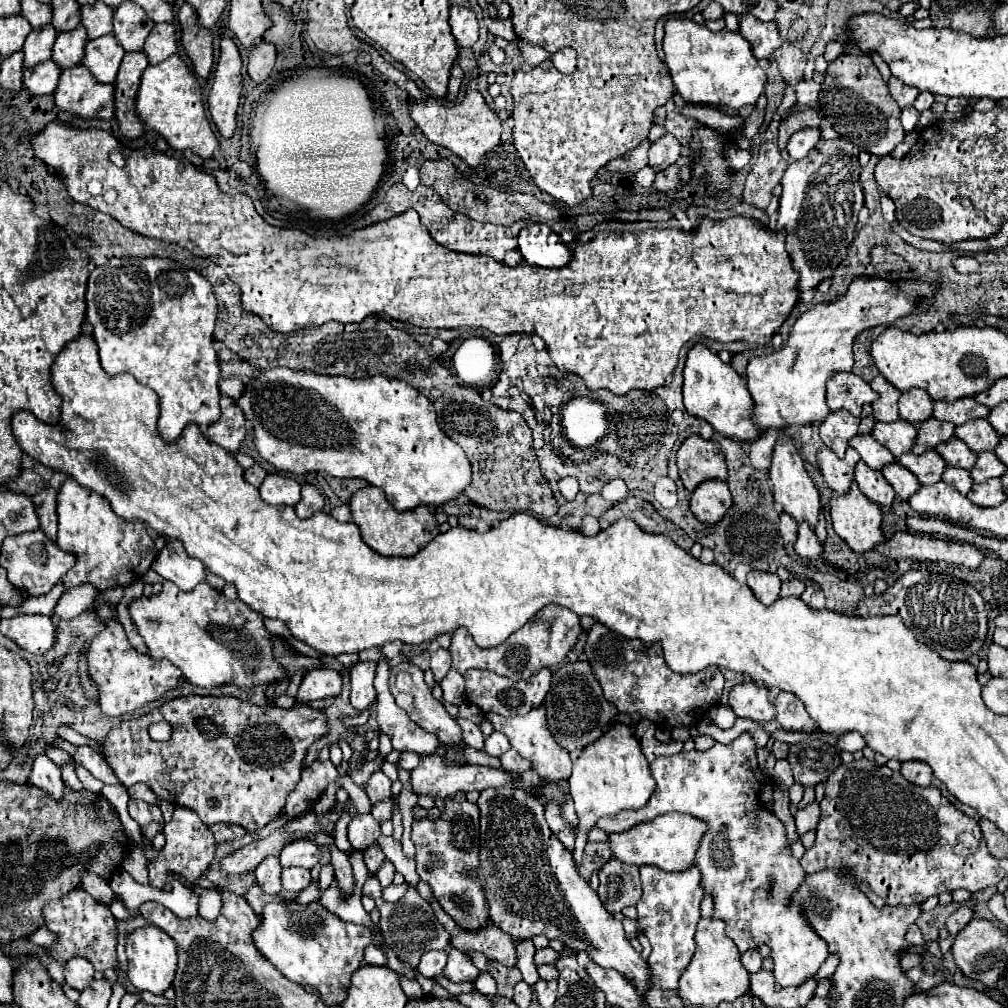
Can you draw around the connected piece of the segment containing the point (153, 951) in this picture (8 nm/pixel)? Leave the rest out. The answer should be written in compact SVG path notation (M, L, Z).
M145 926L145 928L137 928L127 936L127 944L125 944L125 952L127 952L127 962L129 962L129 970L127 976L131 980L131 984L139 990L149 990L153 994L163 994L173 978L175 978L175 964L177 964L177 948L175 942L157 926Z

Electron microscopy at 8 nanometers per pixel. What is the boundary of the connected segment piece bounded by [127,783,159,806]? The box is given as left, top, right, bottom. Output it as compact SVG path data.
M137 783L127 791L129 793L130 799L138 799L159 806L159 798L146 784Z

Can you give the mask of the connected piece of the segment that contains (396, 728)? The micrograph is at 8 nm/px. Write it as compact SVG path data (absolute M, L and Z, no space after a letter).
M385 658L377 660L375 690L377 690L377 720L385 734L391 736L393 748L399 752L411 750L417 754L433 754L441 744L435 734L417 726L403 708L399 708L387 688L389 666Z

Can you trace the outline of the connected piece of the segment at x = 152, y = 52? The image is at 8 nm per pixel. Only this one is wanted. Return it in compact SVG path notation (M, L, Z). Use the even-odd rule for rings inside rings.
M155 24L155 28L149 32L145 40L145 54L149 58L149 64L155 66L177 52L177 40L175 40L175 28L173 24Z

